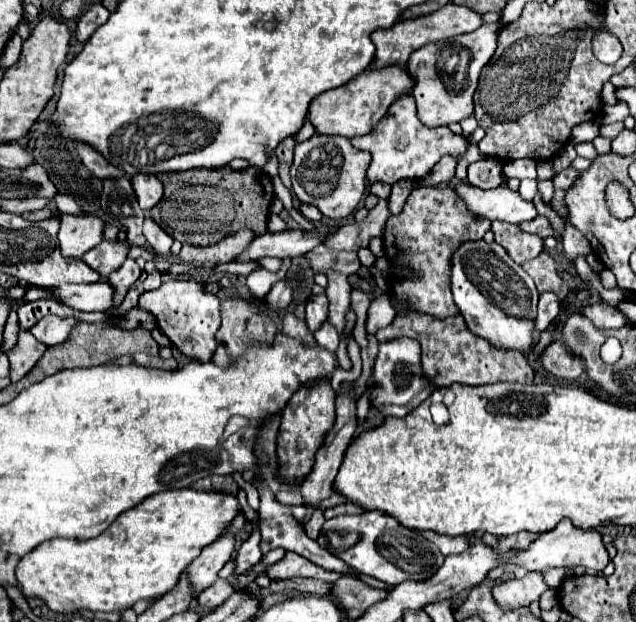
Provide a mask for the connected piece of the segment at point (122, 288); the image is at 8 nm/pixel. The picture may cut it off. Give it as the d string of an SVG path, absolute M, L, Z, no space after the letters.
M127 258L127 260L121 264L121 268L111 274L111 278L109 278L107 282L113 282L113 286L117 286L117 306L123 302L127 290L139 280L139 276L141 276L141 268L139 268L137 262L131 260L131 258Z

